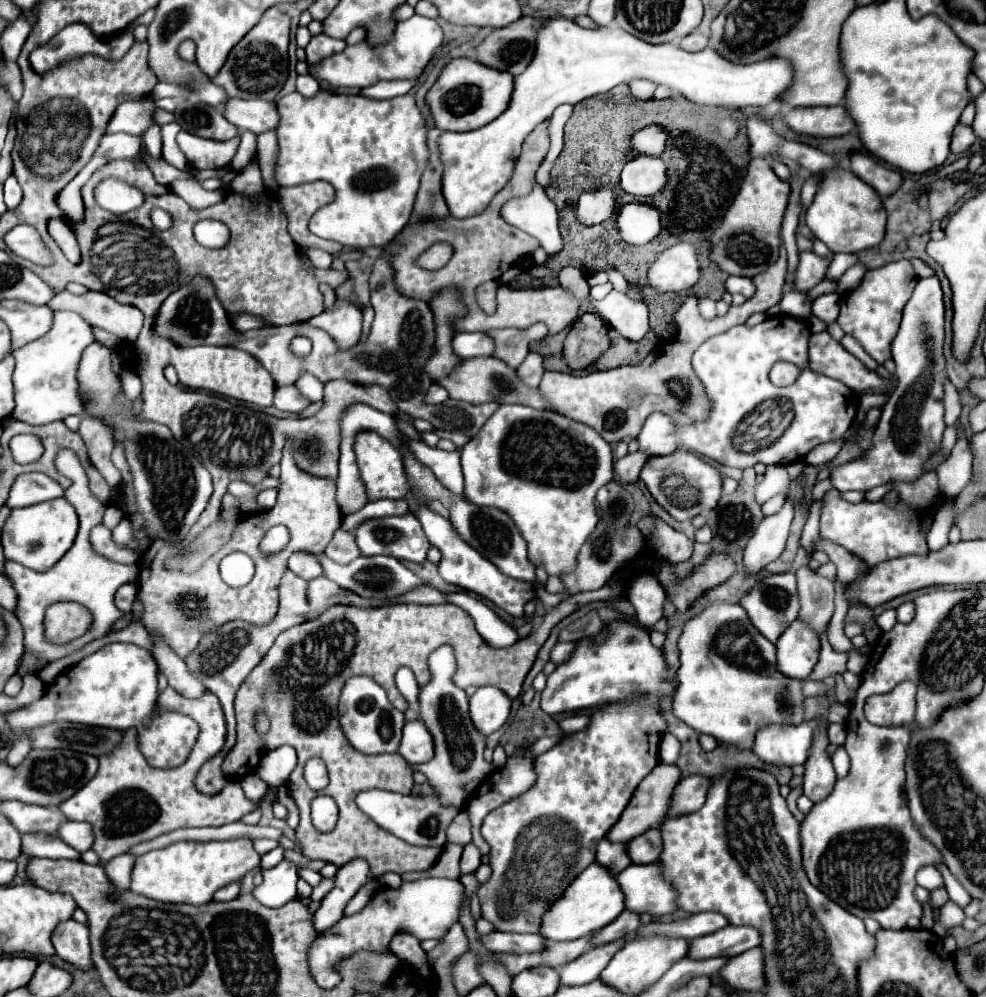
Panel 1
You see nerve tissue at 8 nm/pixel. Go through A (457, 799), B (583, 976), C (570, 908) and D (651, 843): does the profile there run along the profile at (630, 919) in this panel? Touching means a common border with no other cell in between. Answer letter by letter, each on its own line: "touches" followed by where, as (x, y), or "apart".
A: apart
B: touches (608, 942)
C: touches (609, 923)
D: apart

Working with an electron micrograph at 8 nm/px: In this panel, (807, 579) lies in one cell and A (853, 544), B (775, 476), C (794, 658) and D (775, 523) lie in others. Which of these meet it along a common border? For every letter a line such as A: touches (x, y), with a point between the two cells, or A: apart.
A: apart
B: apart
C: touches (808, 627)
D: apart

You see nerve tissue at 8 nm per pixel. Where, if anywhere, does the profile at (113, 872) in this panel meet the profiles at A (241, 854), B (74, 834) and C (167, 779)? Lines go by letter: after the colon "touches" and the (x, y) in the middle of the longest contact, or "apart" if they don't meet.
A: touches (130, 873)
B: apart
C: touches (115, 856)

